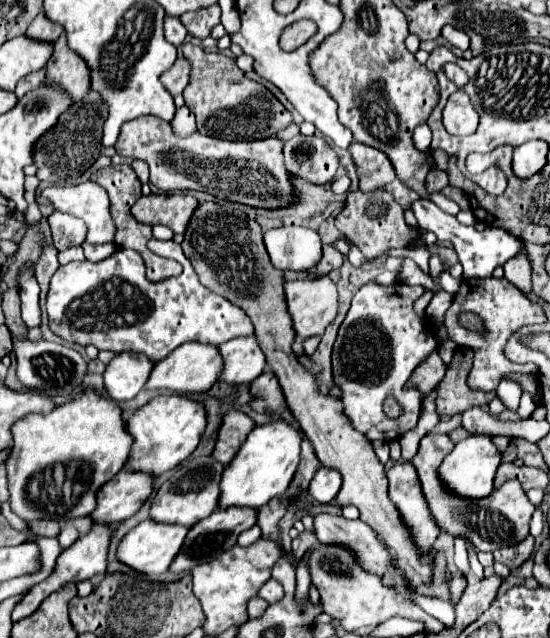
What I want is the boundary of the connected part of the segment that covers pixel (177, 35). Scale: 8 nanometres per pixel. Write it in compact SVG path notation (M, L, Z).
M166 16L166 20L164 20L164 36L166 36L166 40L168 40L170 44L180 46L180 44L184 42L186 34L188 34L188 32L186 32L186 28L180 24L178 18Z

